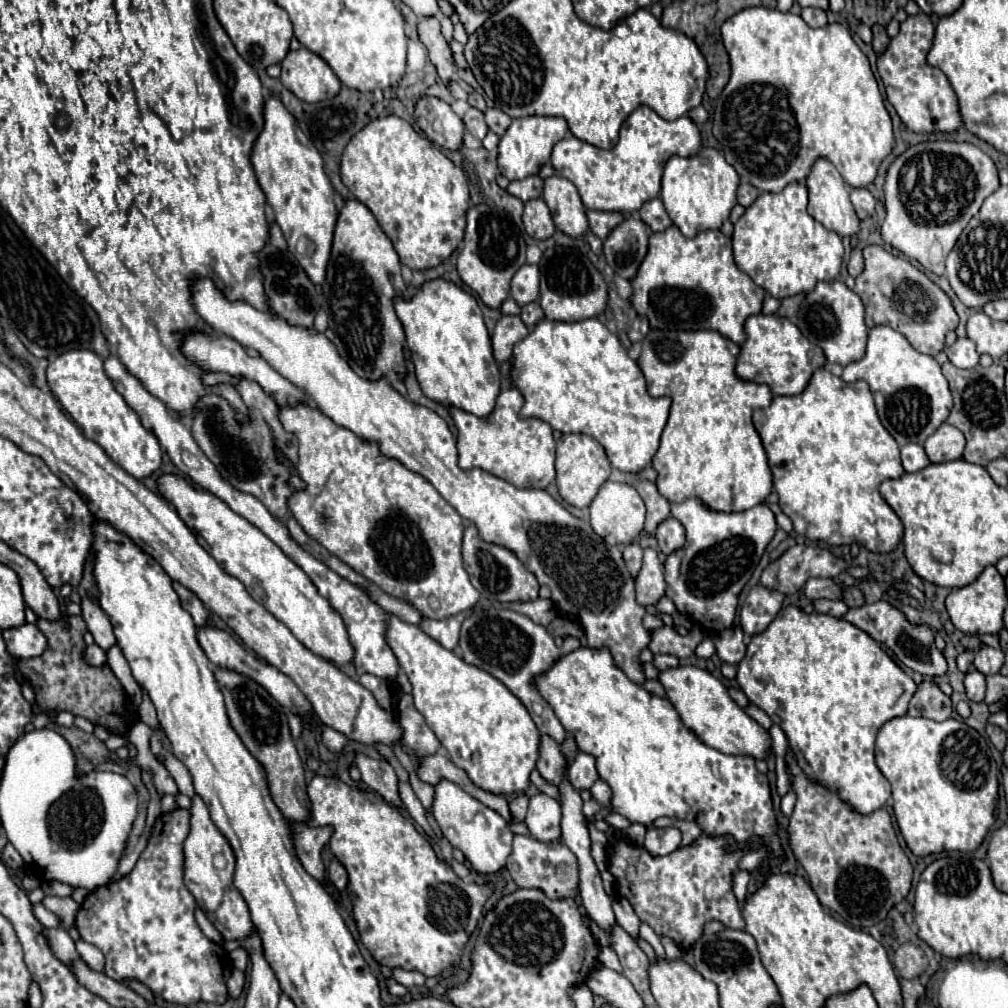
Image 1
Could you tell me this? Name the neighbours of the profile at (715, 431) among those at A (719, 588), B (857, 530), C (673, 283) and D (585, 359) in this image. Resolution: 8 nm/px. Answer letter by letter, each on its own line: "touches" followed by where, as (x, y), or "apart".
A: touches (716, 509)
B: touches (761, 439)
C: touches (699, 329)
D: touches (655, 397)

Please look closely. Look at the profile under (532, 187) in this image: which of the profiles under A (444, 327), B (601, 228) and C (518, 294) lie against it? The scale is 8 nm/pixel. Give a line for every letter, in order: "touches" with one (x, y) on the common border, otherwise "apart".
A: apart
B: apart
C: apart

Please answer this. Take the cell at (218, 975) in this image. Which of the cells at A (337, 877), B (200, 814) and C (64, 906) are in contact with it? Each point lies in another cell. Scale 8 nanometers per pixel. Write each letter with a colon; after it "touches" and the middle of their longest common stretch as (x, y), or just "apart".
A: apart
B: touches (183, 861)
C: touches (75, 915)

